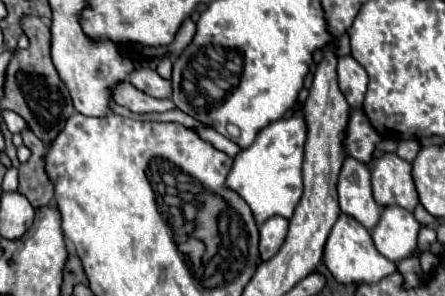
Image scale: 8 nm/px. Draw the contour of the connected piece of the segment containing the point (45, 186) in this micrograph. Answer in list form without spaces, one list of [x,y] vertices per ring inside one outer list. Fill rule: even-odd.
[[[29,130],[21,132],[23,144],[31,150],[31,158],[19,166],[19,192],[31,206],[45,206],[53,200],[53,182],[45,170],[45,146]]]

